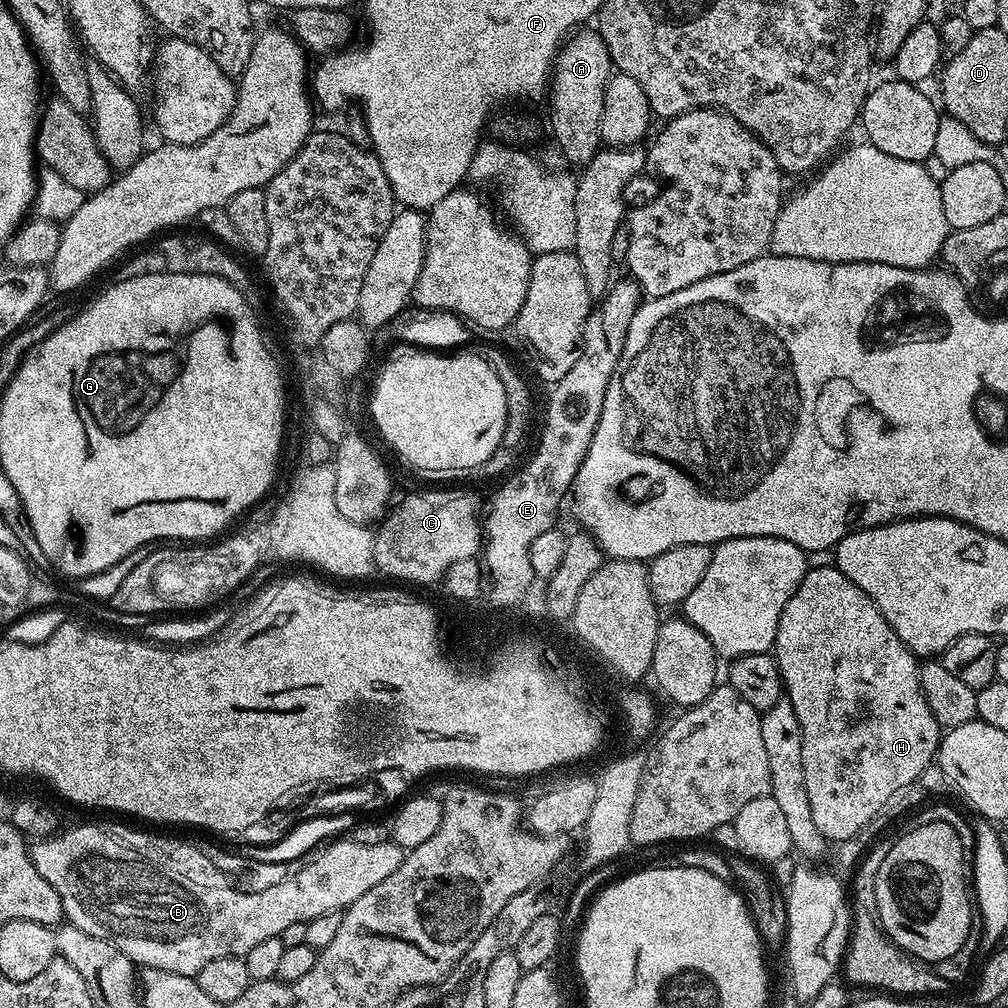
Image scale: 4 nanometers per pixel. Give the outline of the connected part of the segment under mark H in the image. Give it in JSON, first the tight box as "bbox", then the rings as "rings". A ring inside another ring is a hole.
{"bbox":[774,566,942,842],"rings":[[[834,566],[809,568],[798,590],[794,590],[790,602],[786,602],[782,618],[778,618],[774,659],[780,671],[783,695],[794,706],[794,714],[802,730],[802,770],[806,774],[806,798],[810,798],[810,814],[814,814],[818,830],[822,830],[829,842],[850,839],[870,823],[883,804],[889,801],[890,794],[897,793],[902,786],[910,786],[933,763],[937,755],[942,729],[922,694],[920,664],[914,653],[900,641],[898,634],[894,634],[890,622],[886,622],[882,610],[878,610],[870,594],[866,594],[866,590],[858,590],[858,586],[854,586],[854,582],[850,582],[850,578],[846,578],[846,574],[842,574]]]}

